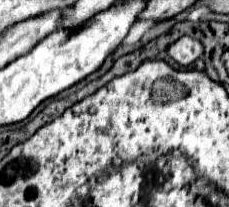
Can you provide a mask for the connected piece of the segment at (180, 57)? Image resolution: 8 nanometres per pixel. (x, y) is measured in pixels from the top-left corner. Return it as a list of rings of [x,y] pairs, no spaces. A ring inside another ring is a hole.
[[[184,35],[180,37],[176,43],[170,43],[166,47],[166,53],[178,63],[178,65],[192,65],[200,55],[202,55],[204,47],[200,41]]]

